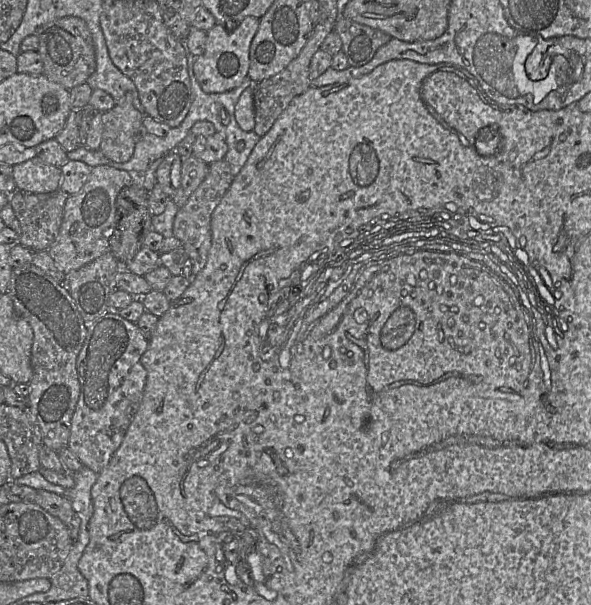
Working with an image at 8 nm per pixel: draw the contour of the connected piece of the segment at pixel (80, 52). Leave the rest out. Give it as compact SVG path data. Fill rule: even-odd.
M75 16L63 17L38 28L39 52L43 75L70 90L87 82L96 69L95 49L86 22Z

